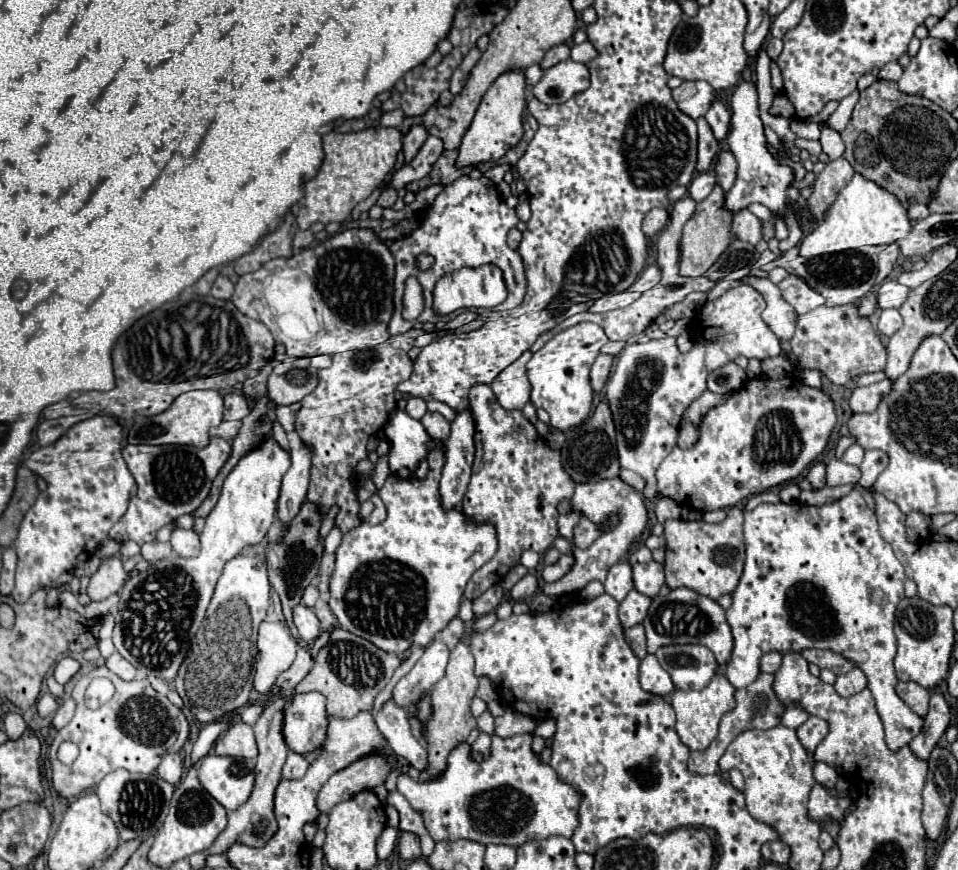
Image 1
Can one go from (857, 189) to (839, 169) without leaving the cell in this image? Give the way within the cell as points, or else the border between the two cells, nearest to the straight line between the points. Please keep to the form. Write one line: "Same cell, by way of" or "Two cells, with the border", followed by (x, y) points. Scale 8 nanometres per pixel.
Two cells, with the border (818, 222), (823, 219), (824, 214), (838, 197), (840, 190), (850, 183), (855, 173)

